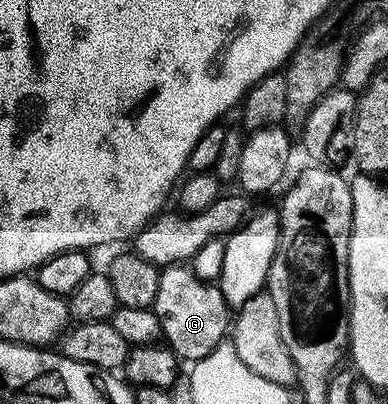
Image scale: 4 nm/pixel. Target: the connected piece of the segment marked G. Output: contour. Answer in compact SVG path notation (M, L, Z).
M174 265L160 268L159 291L152 310L161 326L164 346L186 364L198 363L221 343L231 331L231 308L216 282L205 283L195 277L192 266Z

